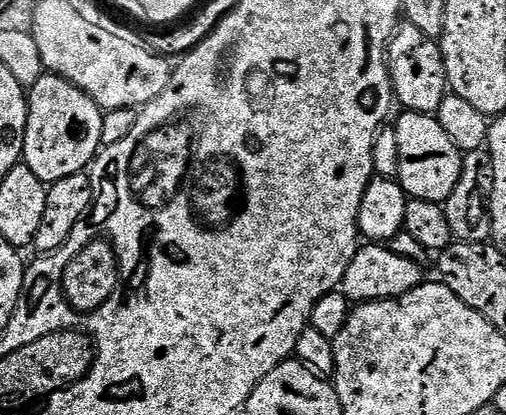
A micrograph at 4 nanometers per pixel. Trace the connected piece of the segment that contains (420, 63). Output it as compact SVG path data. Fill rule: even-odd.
M404 22L397 27L391 42L388 43L386 59L395 103L401 109L410 112L435 114L438 106L442 106L442 98L450 94L446 78L446 62L442 58L439 43L422 34L418 26Z

